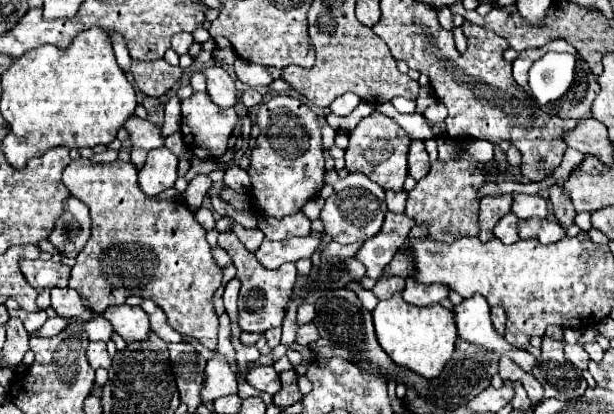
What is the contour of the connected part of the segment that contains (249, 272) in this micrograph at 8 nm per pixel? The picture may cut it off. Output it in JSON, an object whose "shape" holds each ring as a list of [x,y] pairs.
{"shape":[[[221,233],[219,235],[219,247],[229,253],[233,259],[233,265],[237,267],[237,277],[241,279],[241,291],[239,291],[239,301],[237,301],[237,311],[239,311],[239,327],[247,333],[265,333],[271,327],[279,327],[283,321],[283,311],[285,305],[289,303],[293,283],[297,277],[297,269],[293,263],[285,263],[275,271],[267,271],[255,261],[255,255],[249,253],[241,241],[235,237],[235,233]]]}

